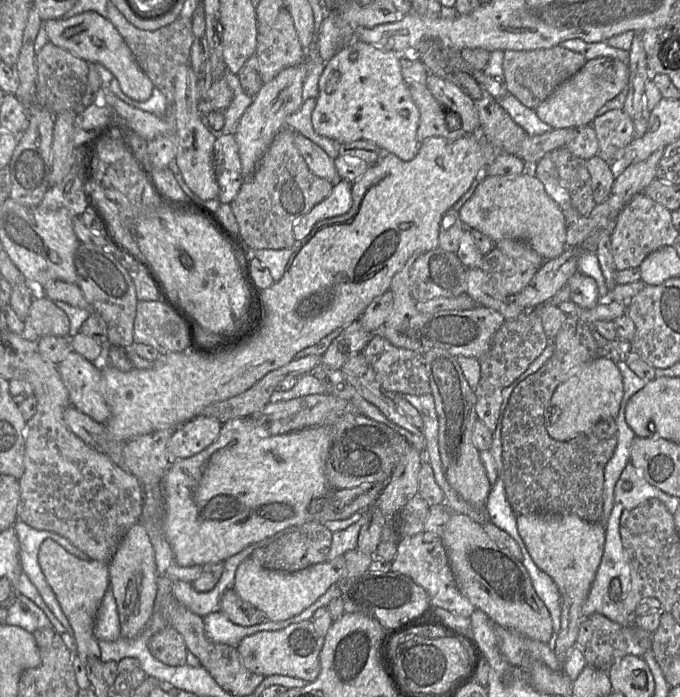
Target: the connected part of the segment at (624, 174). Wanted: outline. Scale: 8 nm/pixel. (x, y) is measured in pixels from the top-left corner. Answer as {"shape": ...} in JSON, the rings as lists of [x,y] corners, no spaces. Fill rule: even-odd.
{"shape":[[[664,148],[654,151],[647,159],[629,165],[618,172],[611,189],[611,195],[621,197],[627,204],[633,197],[657,179],[657,167],[664,153]]]}

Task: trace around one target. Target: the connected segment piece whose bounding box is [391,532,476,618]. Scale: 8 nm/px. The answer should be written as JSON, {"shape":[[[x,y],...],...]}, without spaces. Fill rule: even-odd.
{"shape":[[[422,532],[410,537],[399,537],[397,547],[397,555],[391,565],[392,572],[408,576],[422,587],[429,596],[430,608],[442,608],[455,615],[470,618],[476,608],[460,592],[451,572],[448,554],[440,536]]]}

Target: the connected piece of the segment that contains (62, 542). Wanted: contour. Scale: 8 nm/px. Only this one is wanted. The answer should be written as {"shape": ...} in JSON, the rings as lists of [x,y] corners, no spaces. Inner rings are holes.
{"shape":[[[17,520],[13,526],[19,541],[19,559],[22,570],[37,587],[48,608],[66,630],[66,632],[61,635],[65,644],[72,651],[75,651],[73,630],[63,613],[53,590],[45,579],[41,570],[38,554],[42,543],[47,539],[51,539],[57,542],[66,551],[82,560],[92,559],[58,533],[47,530],[38,530],[22,520]]]}

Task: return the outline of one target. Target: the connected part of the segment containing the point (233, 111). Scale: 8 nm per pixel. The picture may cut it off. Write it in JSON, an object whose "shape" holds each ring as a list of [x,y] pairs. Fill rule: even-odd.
{"shape":[[[226,71],[222,79],[227,82],[233,93],[233,98],[230,105],[223,111],[225,118],[224,127],[221,130],[216,131],[207,122],[206,115],[202,115],[203,124],[206,126],[208,131],[215,136],[215,138],[227,134],[235,135],[240,123],[240,119],[253,102],[253,98],[248,96],[243,91],[237,75]]]}

